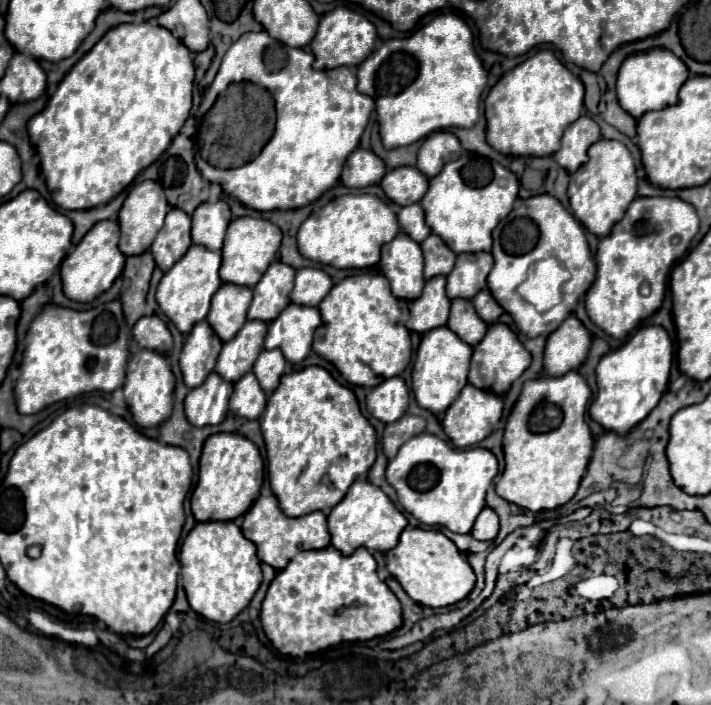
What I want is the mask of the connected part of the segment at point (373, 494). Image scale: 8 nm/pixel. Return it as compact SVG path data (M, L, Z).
M354 481L346 497L328 515L332 545L344 555L352 555L358 547L366 547L368 551L390 551L398 545L398 537L406 525L406 517L394 507L388 495L370 481Z

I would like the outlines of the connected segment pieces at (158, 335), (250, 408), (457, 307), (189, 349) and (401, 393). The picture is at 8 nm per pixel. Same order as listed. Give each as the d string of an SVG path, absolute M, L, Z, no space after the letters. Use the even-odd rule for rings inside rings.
M156 315L138 319L138 323L132 329L132 335L138 341L138 345L144 349L152 349L162 355L172 349L172 335L170 335L166 323L162 319L158 319Z
M246 373L234 383L234 393L230 397L230 409L244 419L260 419L266 407L266 393L256 381L254 373Z
M452 301L452 309L450 309L450 319L448 319L448 327L468 345L478 345L488 329L488 325L484 321L480 321L480 317L476 317L476 311L472 309L470 301Z
M206 321L196 323L180 353L180 369L188 389L202 385L208 373L214 371L220 349L222 341L216 337L212 327Z
M392 377L374 387L366 399L366 411L382 423L394 423L408 411L408 387L402 377Z

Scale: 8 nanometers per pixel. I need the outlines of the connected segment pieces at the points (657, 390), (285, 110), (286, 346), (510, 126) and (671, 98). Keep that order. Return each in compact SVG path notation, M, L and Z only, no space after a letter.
M650 325L638 329L622 347L604 355L596 367L598 397L590 405L590 417L606 431L628 435L632 427L646 419L666 391L672 365L672 343L664 327Z
M260 31L260 33L244 33L236 43L230 45L202 105L212 107L216 97L232 81L256 81L256 85L264 85L272 93L272 97L276 97L276 113L280 113L276 137L268 141L268 149L264 149L264 153L260 153L260 157L256 157L252 165L244 165L244 169L228 169L228 173L220 173L220 169L212 165L200 165L202 177L208 179L210 183L218 183L226 195L238 199L240 203L256 211L300 209L314 203L322 193L332 189L340 179L340 171L344 167L346 157L358 147L360 137L368 125L370 111L374 109L372 97L358 93L356 75L348 67L316 71L312 69L310 51L286 47L274 41L266 31Z
M290 303L276 321L268 323L264 349L280 349L290 363L304 361L310 353L312 335L320 321L318 309Z
M538 51L508 71L486 97L486 141L510 157L548 157L560 149L564 129L582 115L584 85L552 51Z
M650 49L646 53L630 55L618 71L616 95L620 107L634 119L640 119L648 111L660 111L668 105L674 105L678 101L678 89L688 77L690 77L688 67L674 53L668 53L666 49Z

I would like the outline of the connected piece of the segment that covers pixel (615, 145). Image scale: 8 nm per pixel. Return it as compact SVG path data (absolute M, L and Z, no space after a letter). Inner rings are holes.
M600 139L588 149L588 163L584 163L576 173L570 175L570 207L574 217L594 235L606 237L616 221L624 217L628 205L636 197L636 169L630 151L620 141Z

